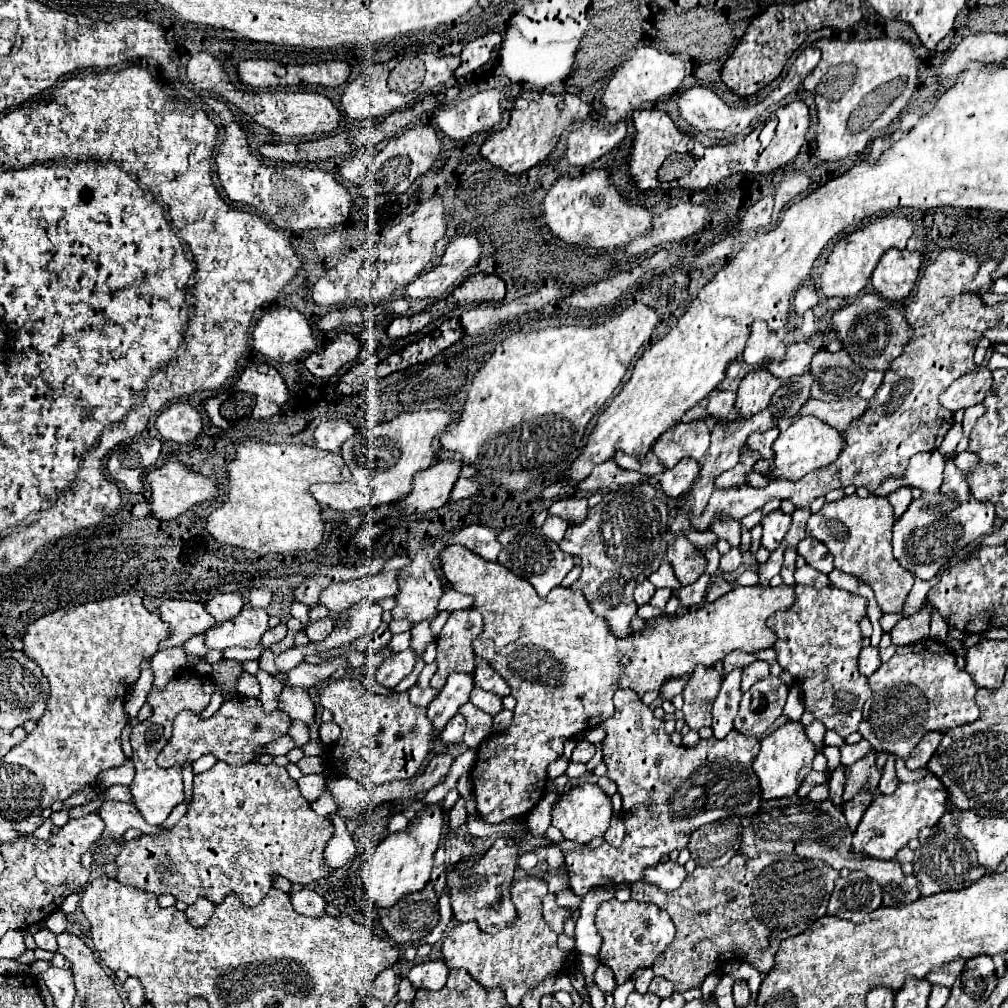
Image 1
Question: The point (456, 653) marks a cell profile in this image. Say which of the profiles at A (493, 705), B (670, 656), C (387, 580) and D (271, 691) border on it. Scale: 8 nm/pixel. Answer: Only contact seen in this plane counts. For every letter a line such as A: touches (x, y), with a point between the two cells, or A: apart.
A: apart
B: touches (481, 630)
C: apart
D: apart

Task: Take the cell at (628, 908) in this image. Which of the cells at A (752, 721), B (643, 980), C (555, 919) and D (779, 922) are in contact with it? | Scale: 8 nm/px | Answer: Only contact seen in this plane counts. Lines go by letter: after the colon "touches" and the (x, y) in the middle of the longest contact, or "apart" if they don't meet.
A: apart
B: touches (638, 969)
C: apart
D: touches (669, 917)

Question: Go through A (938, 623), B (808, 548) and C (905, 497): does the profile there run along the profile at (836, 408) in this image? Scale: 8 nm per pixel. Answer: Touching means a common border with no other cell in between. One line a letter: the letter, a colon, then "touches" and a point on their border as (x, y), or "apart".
A: apart
B: apart
C: apart

